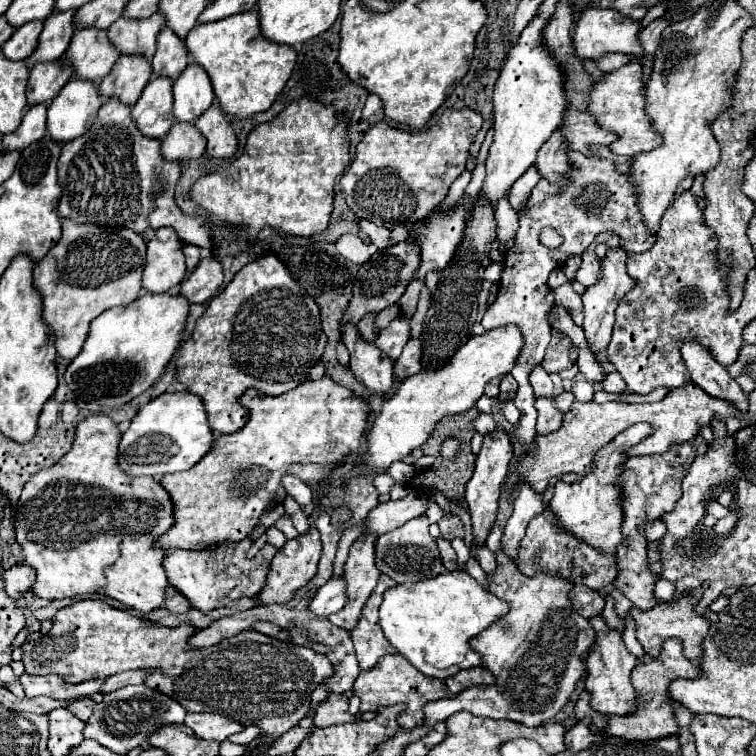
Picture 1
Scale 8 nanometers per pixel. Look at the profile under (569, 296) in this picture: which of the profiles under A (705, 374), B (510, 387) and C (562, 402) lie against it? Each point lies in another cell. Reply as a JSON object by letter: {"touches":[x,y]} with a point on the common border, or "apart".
{"A":"apart","B":"apart","C":"apart"}

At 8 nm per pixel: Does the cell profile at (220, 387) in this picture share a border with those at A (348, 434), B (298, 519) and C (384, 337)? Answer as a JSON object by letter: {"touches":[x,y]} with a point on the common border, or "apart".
{"A":{"touches":[247,410]},"B":"apart","C":"apart"}

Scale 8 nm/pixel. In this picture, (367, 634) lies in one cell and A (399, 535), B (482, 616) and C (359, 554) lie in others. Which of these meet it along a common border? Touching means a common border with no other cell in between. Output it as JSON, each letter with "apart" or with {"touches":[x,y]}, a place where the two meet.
{"A":{"touches":[389,577]},"B":{"touches":[379,622]},"C":{"touches":[365,603]}}

